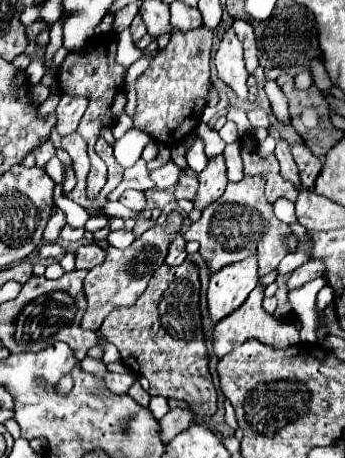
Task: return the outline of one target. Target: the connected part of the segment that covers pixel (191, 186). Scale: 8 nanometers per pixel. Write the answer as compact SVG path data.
M181 174L181 176L179 176L179 182L177 182L177 186L175 186L175 198L177 198L177 200L181 200L181 198L195 200L197 188L199 188L197 176L185 176L185 174Z

